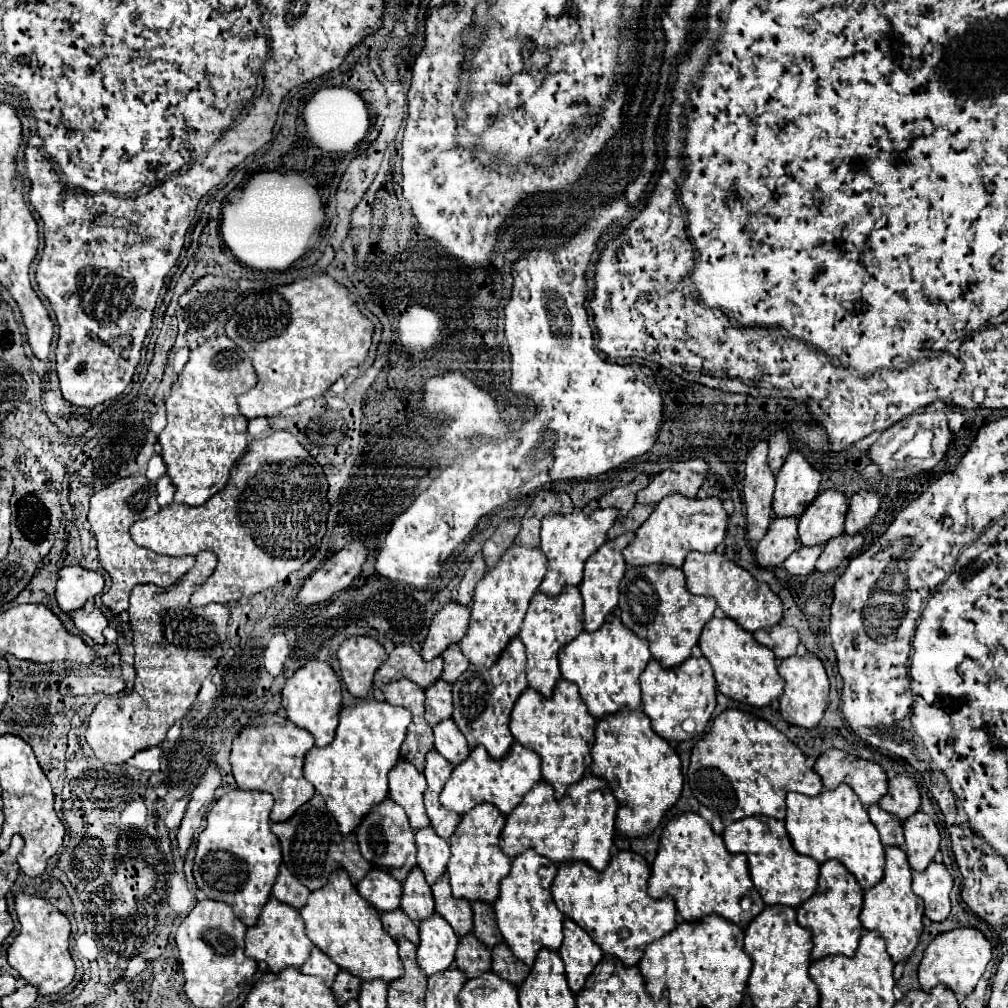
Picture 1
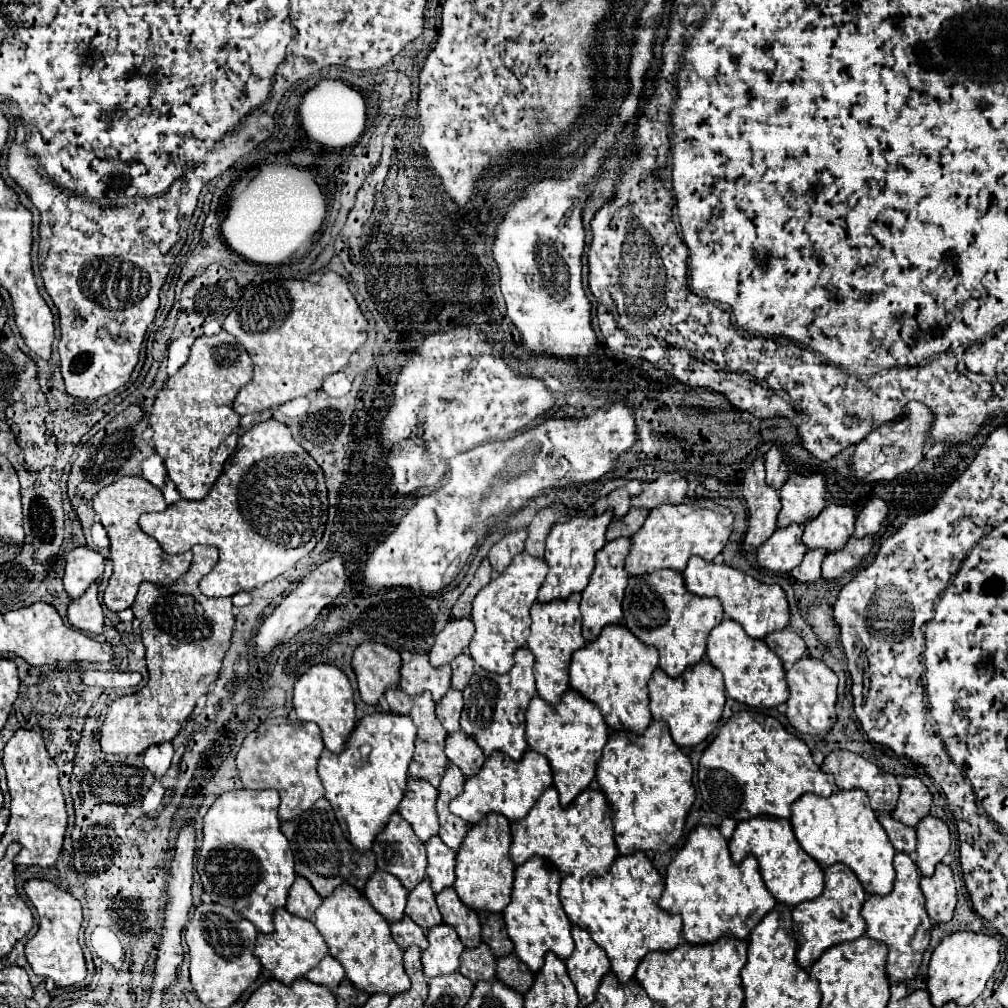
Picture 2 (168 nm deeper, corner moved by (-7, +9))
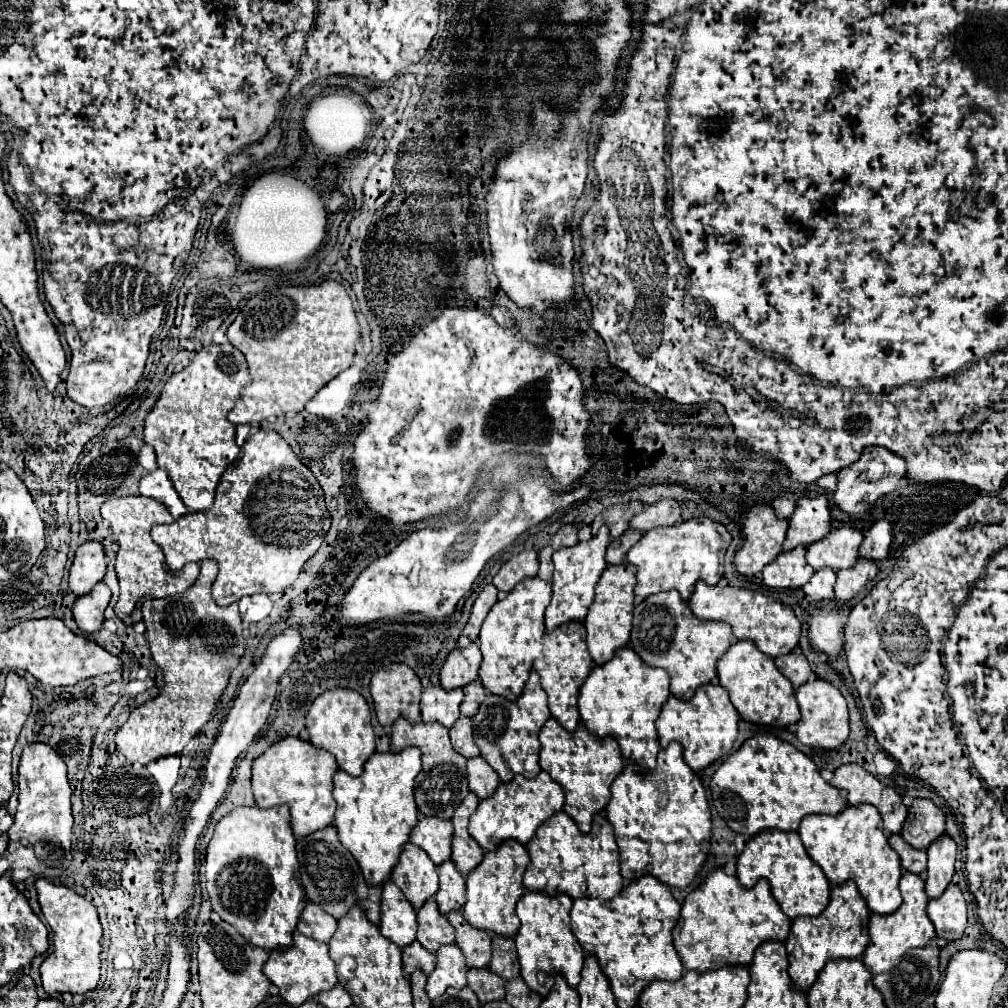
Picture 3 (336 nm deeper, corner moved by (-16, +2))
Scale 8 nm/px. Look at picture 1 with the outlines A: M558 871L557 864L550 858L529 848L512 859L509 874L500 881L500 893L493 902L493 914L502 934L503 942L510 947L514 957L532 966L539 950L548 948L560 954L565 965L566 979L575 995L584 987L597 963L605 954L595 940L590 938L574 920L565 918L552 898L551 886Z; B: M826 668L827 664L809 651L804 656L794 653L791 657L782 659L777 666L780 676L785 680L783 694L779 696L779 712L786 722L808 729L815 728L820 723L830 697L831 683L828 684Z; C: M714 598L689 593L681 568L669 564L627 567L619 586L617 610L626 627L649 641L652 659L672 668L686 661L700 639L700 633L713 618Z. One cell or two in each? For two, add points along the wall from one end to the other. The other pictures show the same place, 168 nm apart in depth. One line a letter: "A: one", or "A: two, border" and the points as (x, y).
A: two, border (565, 918), (562, 922), (562, 938), (557, 951)
B: one
C: one

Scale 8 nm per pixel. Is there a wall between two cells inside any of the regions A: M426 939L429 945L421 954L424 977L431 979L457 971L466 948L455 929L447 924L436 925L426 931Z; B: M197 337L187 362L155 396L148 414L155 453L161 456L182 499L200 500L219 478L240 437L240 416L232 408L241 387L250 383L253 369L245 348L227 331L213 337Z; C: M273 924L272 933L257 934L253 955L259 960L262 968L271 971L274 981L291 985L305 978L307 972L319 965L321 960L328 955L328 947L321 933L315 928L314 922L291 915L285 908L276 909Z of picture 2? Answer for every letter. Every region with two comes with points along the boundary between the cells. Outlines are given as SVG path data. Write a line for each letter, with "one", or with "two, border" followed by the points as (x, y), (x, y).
A: one
B: one
C: one

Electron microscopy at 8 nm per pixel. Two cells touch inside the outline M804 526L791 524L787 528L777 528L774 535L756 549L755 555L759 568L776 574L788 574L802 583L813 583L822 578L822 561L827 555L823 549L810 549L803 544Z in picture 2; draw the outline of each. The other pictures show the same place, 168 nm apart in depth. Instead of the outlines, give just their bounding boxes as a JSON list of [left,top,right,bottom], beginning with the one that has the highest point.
[[756,524,807,574],[790,549,827,583]]

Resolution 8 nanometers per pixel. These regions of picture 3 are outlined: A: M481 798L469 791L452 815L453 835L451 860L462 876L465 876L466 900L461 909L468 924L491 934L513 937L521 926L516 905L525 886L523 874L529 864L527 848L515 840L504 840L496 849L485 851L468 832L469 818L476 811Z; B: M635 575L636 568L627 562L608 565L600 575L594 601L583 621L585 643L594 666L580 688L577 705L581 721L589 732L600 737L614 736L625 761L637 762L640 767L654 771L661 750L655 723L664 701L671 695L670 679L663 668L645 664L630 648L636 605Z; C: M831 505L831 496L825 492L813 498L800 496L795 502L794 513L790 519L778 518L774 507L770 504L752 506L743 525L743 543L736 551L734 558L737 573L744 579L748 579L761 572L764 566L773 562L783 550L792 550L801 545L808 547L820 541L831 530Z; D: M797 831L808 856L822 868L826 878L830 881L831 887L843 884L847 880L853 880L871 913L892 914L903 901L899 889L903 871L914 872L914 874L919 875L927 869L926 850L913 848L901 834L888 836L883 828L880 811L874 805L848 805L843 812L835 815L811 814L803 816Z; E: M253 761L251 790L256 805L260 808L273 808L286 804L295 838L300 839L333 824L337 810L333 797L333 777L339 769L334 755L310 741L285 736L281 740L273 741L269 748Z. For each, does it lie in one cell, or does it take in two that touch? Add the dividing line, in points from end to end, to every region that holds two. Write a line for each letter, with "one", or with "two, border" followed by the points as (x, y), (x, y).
A: two, border (484, 850), (481, 860), (465, 877)
B: two, border (628, 645), (620, 647), (606, 662), (594, 666)
C: two, border (789, 519), (782, 542), (783, 549)
D: two, border (888, 836), (887, 842), (896, 852), (899, 864), (903, 870)
E: one

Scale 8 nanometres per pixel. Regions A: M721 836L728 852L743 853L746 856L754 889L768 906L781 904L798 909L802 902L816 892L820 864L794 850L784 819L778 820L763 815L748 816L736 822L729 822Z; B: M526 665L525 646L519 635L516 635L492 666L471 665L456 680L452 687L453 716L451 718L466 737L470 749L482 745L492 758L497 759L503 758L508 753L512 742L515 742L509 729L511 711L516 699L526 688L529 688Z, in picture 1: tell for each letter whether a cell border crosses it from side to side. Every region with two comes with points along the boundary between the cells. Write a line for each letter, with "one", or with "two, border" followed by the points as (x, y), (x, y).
A: one
B: one

